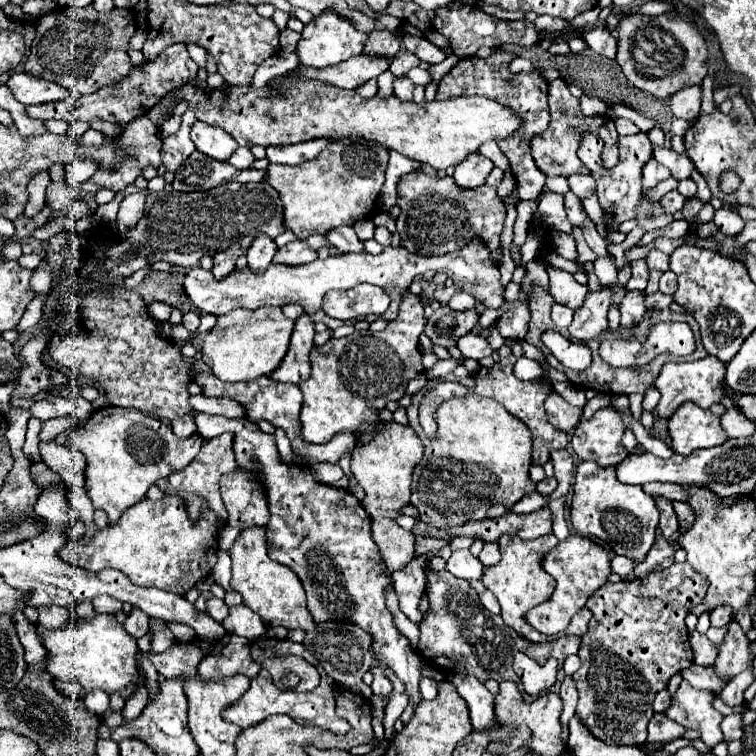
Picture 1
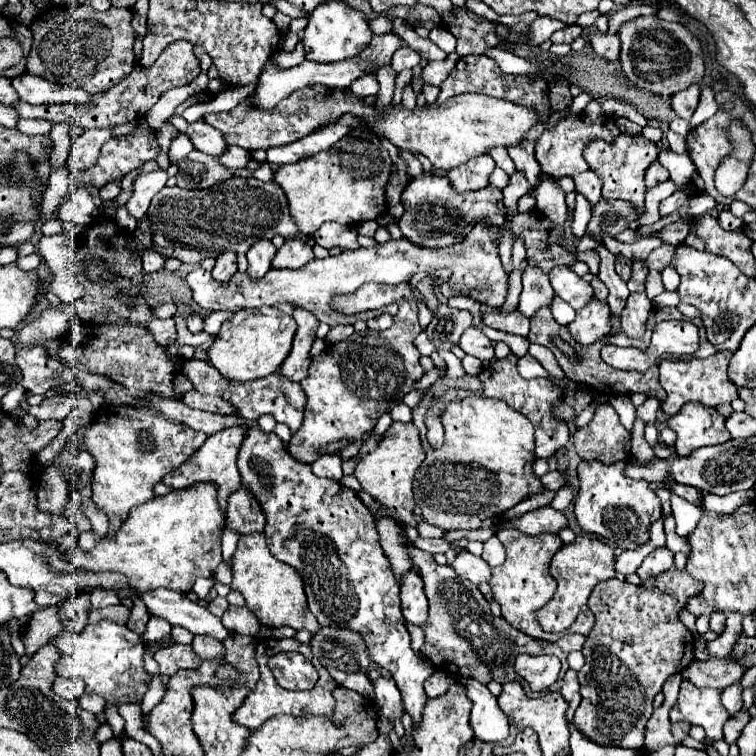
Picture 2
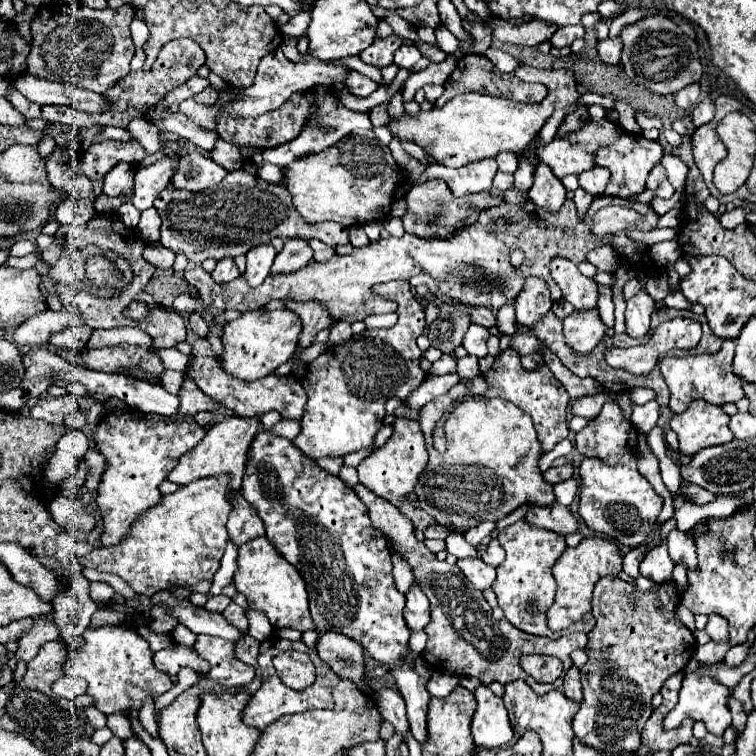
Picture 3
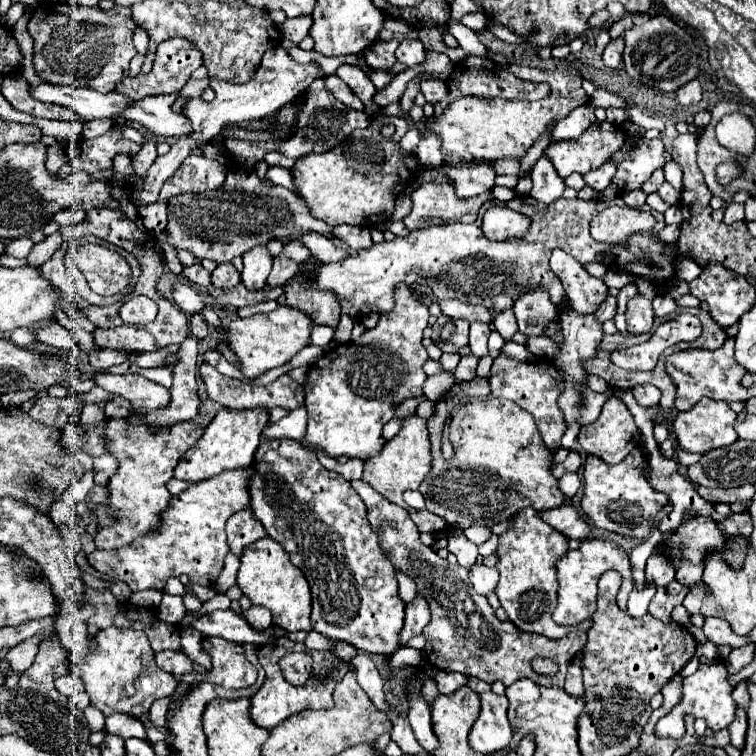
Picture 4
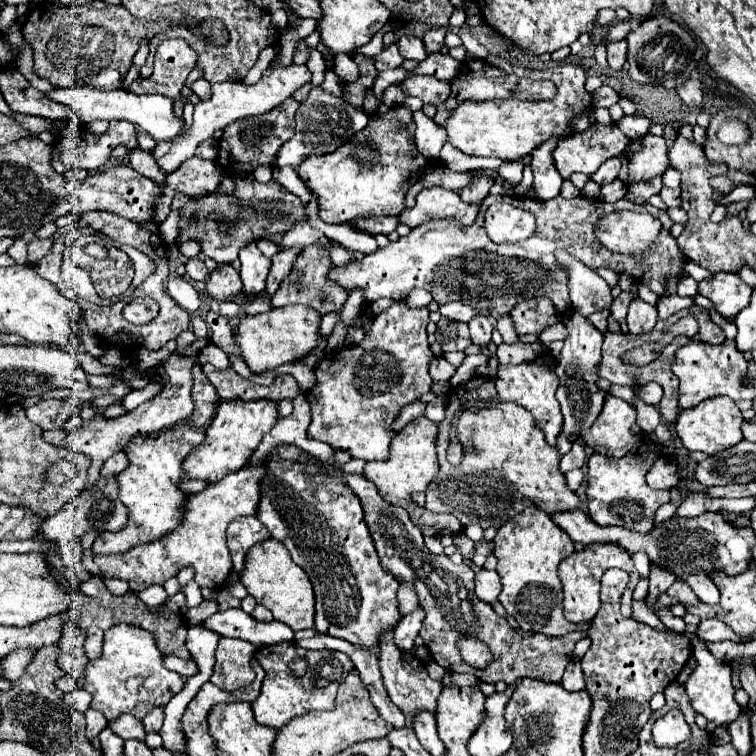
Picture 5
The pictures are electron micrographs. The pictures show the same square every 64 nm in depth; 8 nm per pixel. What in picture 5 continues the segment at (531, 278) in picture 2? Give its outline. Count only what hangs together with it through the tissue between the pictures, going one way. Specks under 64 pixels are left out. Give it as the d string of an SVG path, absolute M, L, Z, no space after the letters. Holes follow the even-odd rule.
M548 298L524 300L518 308L510 312L510 318L514 320L514 328L518 334L530 334L530 332L540 334L544 328L560 320L556 308Z

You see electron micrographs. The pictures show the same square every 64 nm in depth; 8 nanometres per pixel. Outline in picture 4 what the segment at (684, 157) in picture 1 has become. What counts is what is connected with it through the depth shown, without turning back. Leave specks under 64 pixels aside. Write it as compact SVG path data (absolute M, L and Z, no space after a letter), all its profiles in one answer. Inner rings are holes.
M670 160L670 162L664 166L664 174L666 174L666 182L670 182L676 190L682 188L682 170L680 170L680 166L678 166L676 162Z

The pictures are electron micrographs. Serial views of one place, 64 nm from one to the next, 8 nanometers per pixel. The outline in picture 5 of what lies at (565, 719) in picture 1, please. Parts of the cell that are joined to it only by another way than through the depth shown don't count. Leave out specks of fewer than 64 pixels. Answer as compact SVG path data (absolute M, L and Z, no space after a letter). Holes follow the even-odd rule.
M572 660L568 664L568 668L564 670L564 676L562 676L562 686L568 690L568 692L576 692L576 690L584 690L584 676L582 676L582 668L580 668L580 662L578 660Z

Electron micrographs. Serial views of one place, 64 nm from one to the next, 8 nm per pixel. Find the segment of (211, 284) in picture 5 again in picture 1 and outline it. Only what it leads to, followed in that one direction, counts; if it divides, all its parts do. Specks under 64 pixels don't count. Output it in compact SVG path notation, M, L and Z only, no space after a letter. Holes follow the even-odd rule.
M224 250L224 252L218 252L214 256L214 268L212 268L212 274L216 280L222 280L226 278L230 272L236 270L236 258L240 256L242 252L240 250Z

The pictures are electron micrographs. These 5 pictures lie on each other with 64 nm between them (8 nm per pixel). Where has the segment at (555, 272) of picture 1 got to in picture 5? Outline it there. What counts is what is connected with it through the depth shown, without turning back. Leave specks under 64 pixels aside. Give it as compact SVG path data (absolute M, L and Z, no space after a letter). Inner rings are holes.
M562 250L556 252L556 260L568 270L570 300L578 314L590 316L612 306L612 288L606 284L602 276L598 276L594 270L586 268L578 260L572 260L572 256L568 256Z

